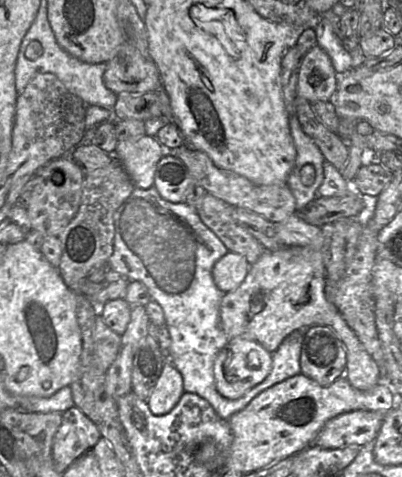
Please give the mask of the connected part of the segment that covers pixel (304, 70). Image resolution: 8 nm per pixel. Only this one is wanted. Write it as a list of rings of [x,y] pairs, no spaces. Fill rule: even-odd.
[[[316,45],[301,59],[296,95],[312,104],[317,101],[330,101],[336,90],[336,72],[331,59]]]

